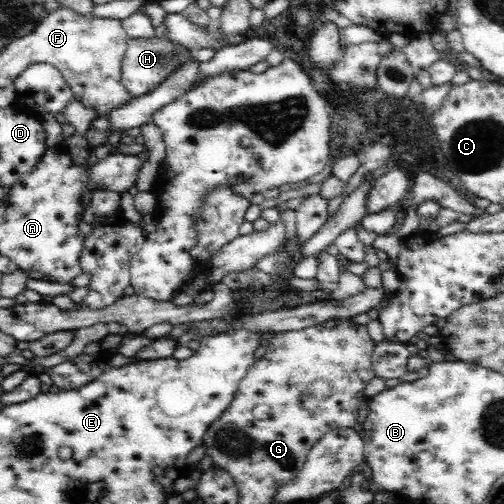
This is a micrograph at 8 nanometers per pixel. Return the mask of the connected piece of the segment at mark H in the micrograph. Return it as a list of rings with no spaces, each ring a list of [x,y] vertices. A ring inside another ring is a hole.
[[[164,36],[160,39],[128,39],[126,52],[122,62],[122,76],[124,88],[128,91],[131,98],[136,98],[145,95],[153,88],[158,86],[158,83],[183,62],[186,62],[190,57],[190,50],[186,50],[181,46],[172,44],[170,40]]]

